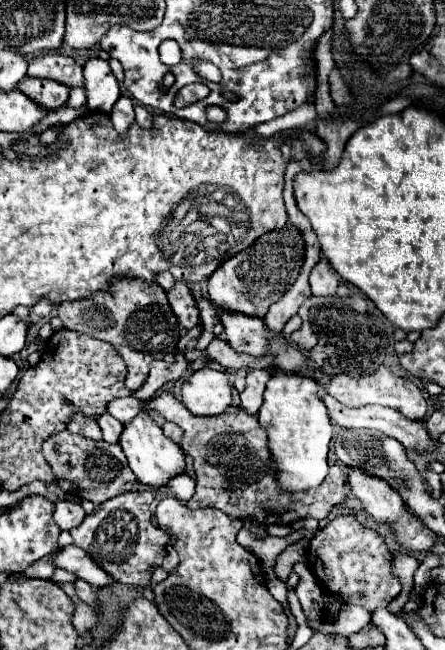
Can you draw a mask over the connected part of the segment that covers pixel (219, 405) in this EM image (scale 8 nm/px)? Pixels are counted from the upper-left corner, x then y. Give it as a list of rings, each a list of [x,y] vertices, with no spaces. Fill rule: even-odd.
[[[204,367],[182,385],[182,403],[192,415],[220,415],[232,405],[232,387],[226,373]]]

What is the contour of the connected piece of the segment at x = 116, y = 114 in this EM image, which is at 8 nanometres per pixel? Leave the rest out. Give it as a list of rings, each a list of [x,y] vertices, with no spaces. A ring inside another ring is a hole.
[[[120,97],[114,107],[112,107],[112,123],[120,133],[126,133],[126,127],[130,127],[130,123],[134,123],[134,105],[130,97]]]

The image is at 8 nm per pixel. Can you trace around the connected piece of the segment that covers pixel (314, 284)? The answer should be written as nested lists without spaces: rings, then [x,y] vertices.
[[[322,257],[318,261],[318,265],[312,269],[312,273],[310,273],[310,287],[312,287],[312,295],[320,295],[320,297],[336,295],[338,277],[336,277],[336,273],[330,267],[326,257]]]

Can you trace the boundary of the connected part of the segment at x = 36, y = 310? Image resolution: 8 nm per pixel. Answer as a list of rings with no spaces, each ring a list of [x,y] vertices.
[[[42,299],[42,303],[38,303],[38,305],[32,307],[32,324],[40,321],[40,319],[44,319],[44,317],[48,317],[50,311],[52,311],[52,303],[46,301],[46,299]]]

